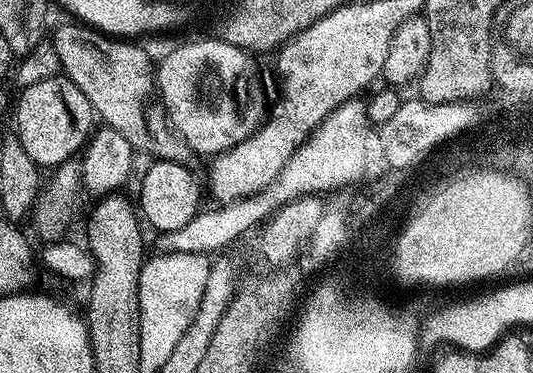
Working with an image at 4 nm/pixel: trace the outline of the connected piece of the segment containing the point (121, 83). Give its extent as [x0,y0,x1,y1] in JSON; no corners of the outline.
[53,21,197,168]

